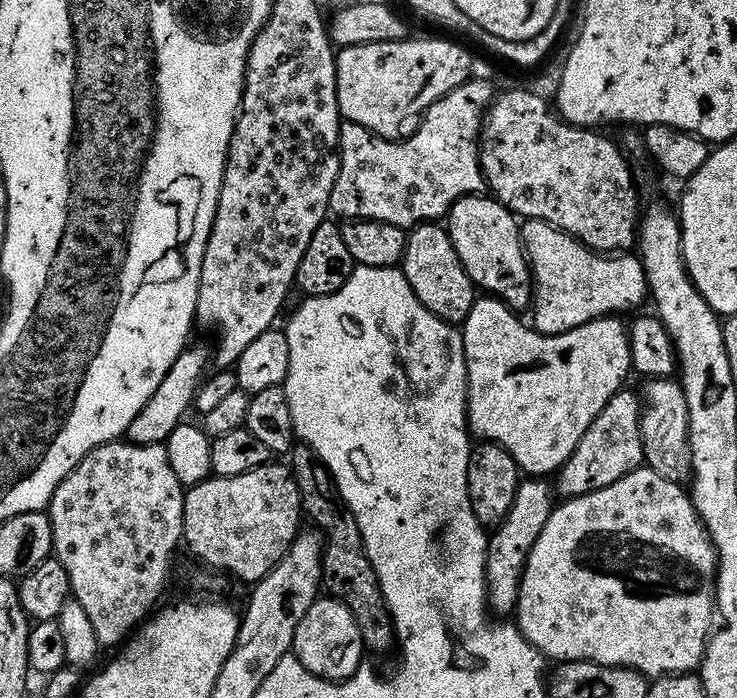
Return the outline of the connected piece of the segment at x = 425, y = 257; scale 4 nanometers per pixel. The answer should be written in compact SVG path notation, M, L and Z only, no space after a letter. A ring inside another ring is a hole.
M436 222L415 225L404 241L402 271L406 282L410 282L410 290L414 290L418 302L422 302L430 314L453 326L464 320L474 299L474 285L450 242L447 227Z

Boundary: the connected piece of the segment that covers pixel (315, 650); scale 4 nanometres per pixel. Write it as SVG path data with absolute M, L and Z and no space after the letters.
M316 599L310 610L306 610L302 622L298 622L298 630L294 630L291 655L302 662L310 674L321 676L323 680L345 680L360 669L366 649L355 614L342 601L327 599Z

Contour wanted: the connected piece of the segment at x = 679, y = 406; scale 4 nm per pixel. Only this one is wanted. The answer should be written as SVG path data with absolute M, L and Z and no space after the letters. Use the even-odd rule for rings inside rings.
M652 378L642 391L640 437L644 447L644 464L653 468L662 478L683 481L690 472L688 455L688 411L686 396L679 383L672 378Z

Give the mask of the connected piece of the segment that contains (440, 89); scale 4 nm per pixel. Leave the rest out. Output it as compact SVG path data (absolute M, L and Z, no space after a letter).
M412 39L352 44L336 52L336 101L341 117L347 123L362 126L375 136L385 136L388 140L410 136L420 124L420 117L433 102L473 75L472 56L462 45L452 40Z

